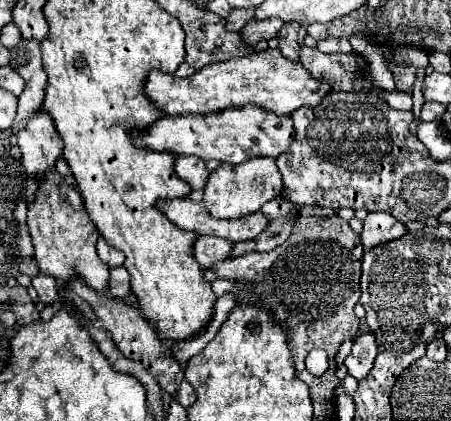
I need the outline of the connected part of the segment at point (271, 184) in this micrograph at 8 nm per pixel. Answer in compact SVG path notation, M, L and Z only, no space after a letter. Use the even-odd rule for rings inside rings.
M250 158L240 166L224 166L210 174L208 184L204 188L204 202L214 218L234 220L248 214L254 214L262 208L262 204L270 202L282 192L282 174L276 166L274 158Z

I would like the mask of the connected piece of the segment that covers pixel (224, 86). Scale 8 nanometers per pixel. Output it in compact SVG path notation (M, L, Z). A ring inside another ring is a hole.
M260 50L252 56L234 58L218 64L208 64L190 78L176 78L174 74L152 72L144 84L148 98L170 116L188 116L188 114L216 114L226 108L240 108L246 104L264 106L280 116L290 116L298 108L314 108L322 98L332 90L330 84L316 80L300 64L292 62L276 50Z

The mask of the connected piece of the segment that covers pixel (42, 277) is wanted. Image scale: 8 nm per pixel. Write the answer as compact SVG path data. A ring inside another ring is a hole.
M38 274L36 278L32 278L32 286L36 288L36 292L38 292L38 298L42 300L42 302L46 302L46 304L52 304L56 298L58 298L58 284L56 284L56 280L52 278L52 276L48 276L48 274Z

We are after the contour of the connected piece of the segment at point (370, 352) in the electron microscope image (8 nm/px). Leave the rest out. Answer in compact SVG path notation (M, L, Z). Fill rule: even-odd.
M366 332L354 338L354 346L352 346L352 354L344 360L348 374L356 380L362 380L368 376L370 368L374 366L374 358L378 354L378 346L376 346L376 338Z

